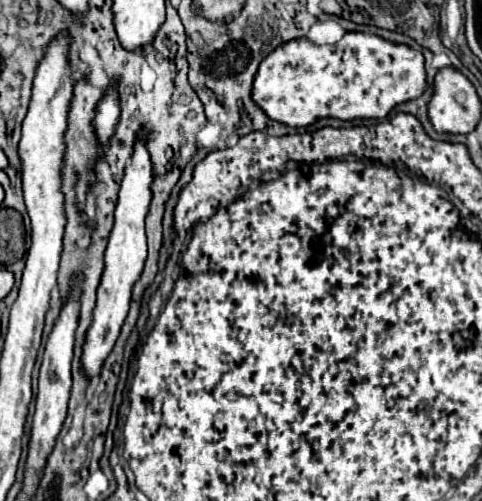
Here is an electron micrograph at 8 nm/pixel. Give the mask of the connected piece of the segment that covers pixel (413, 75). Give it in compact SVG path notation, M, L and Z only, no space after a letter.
M346 32L344 38L334 46L328 44L316 46L308 38L298 38L280 44L258 66L254 86L252 86L252 100L264 110L268 118L298 128L298 126L308 126L318 118L326 118L326 116L340 118L340 120L386 118L394 106L422 96L424 90L426 90L426 70L424 70L422 52L406 44L394 44L376 34Z

